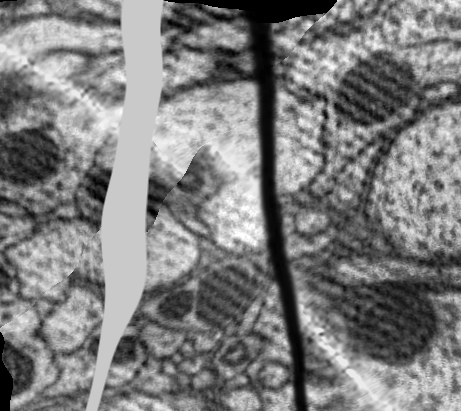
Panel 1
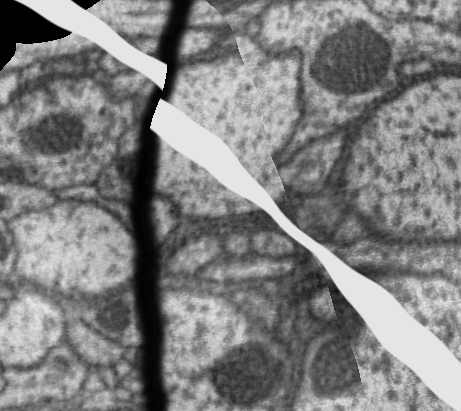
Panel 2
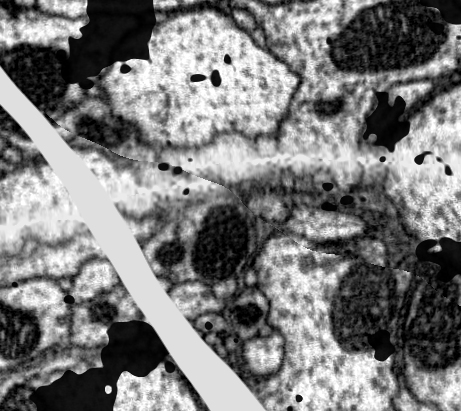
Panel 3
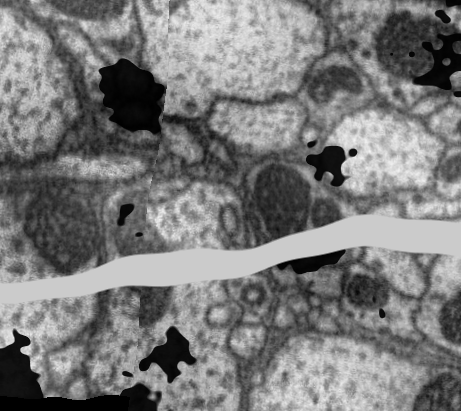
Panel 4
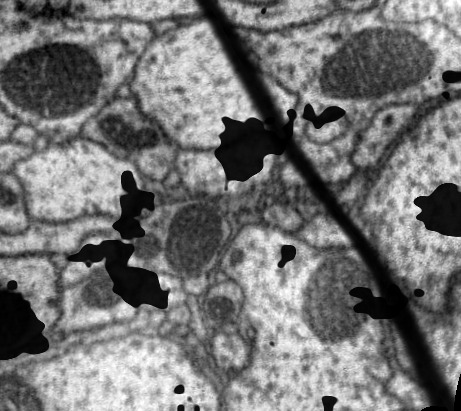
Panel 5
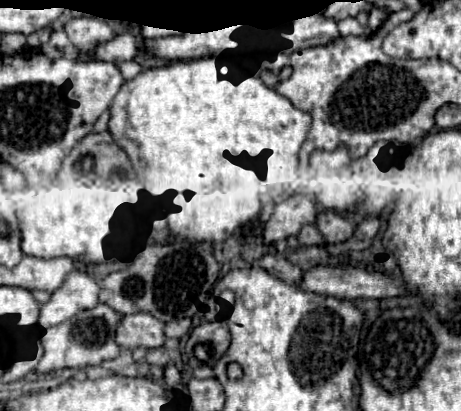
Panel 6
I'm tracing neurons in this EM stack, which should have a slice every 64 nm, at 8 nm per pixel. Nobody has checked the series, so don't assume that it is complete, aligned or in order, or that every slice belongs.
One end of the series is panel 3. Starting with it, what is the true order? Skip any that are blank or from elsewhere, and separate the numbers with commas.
3, 5, 6, 4, 1, 2

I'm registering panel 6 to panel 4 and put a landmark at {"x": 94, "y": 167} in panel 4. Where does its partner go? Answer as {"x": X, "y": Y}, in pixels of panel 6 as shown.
{"x": 367, "y": 285}

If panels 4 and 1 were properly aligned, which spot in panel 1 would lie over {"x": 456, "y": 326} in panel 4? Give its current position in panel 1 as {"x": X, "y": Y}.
{"x": 19, "y": 378}

